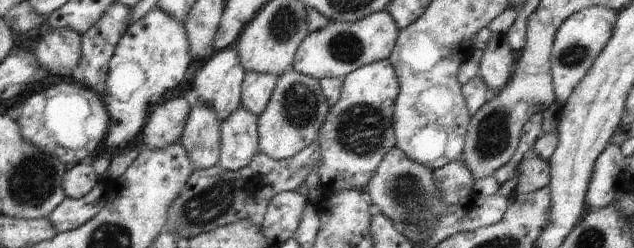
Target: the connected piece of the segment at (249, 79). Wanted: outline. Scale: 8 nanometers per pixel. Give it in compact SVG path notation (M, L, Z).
M245 72L242 81L241 106L254 116L260 116L270 100L272 91L276 88L278 76L273 74L254 74Z

